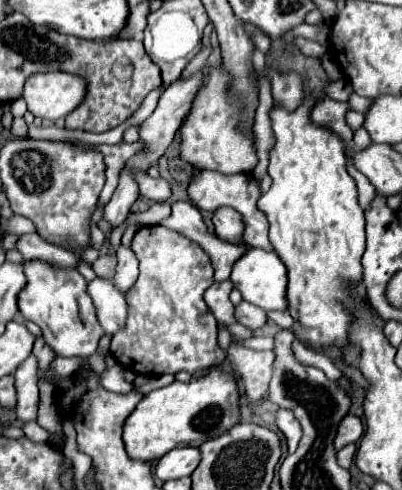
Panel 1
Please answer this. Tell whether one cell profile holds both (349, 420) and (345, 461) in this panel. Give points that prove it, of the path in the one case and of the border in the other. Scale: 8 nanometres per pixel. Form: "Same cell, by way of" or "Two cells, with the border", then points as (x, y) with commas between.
Two cells, with the border (337, 450), (344, 448), (347, 444), (350, 443), (358, 443)

